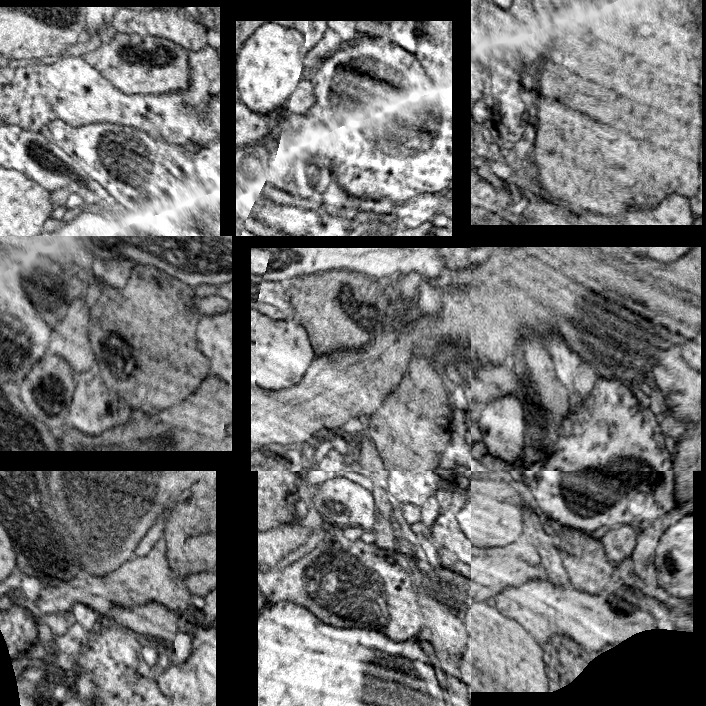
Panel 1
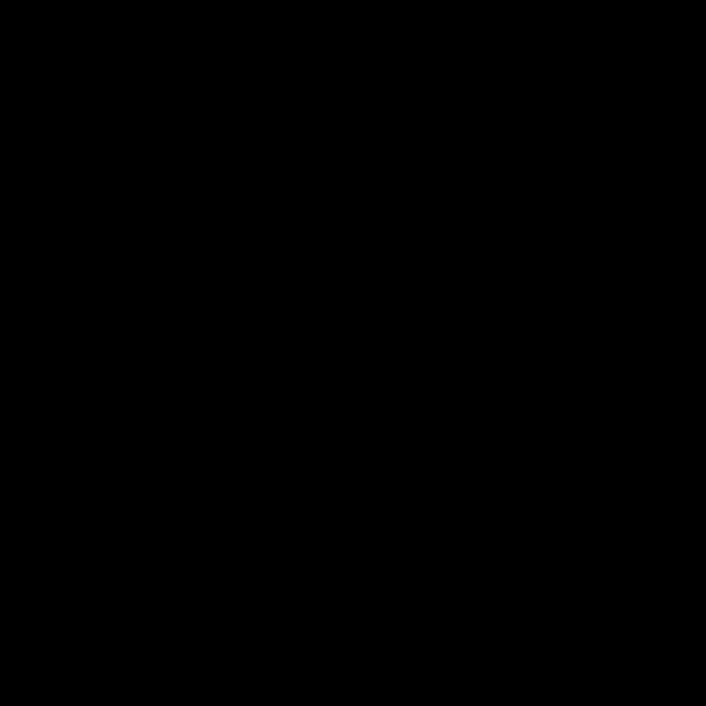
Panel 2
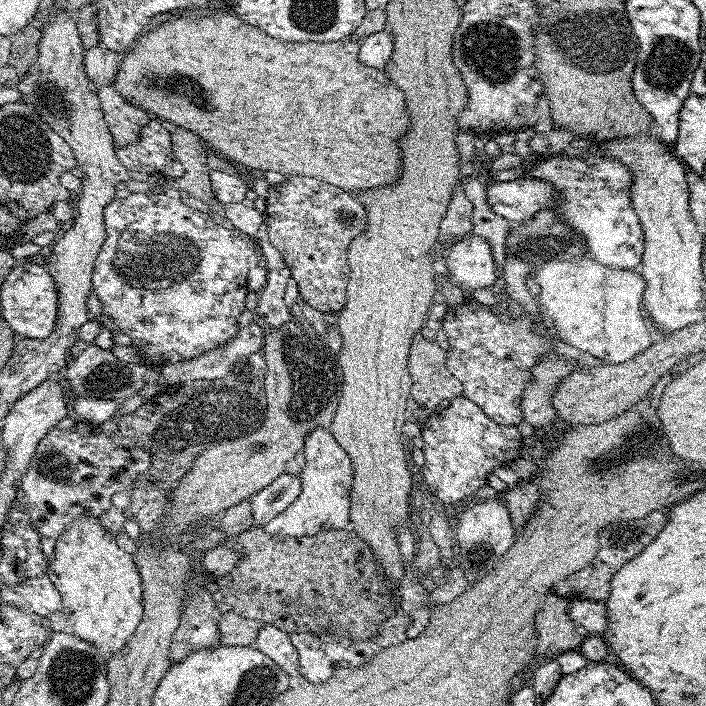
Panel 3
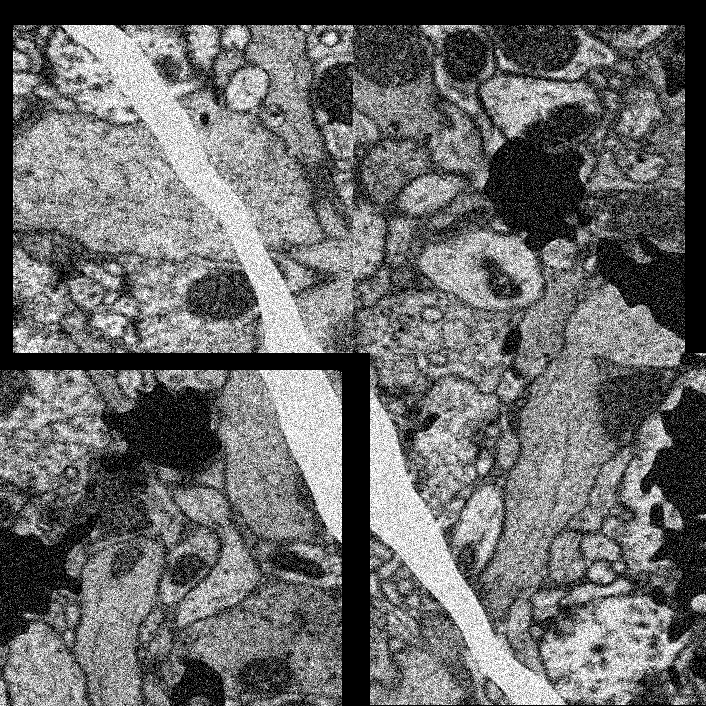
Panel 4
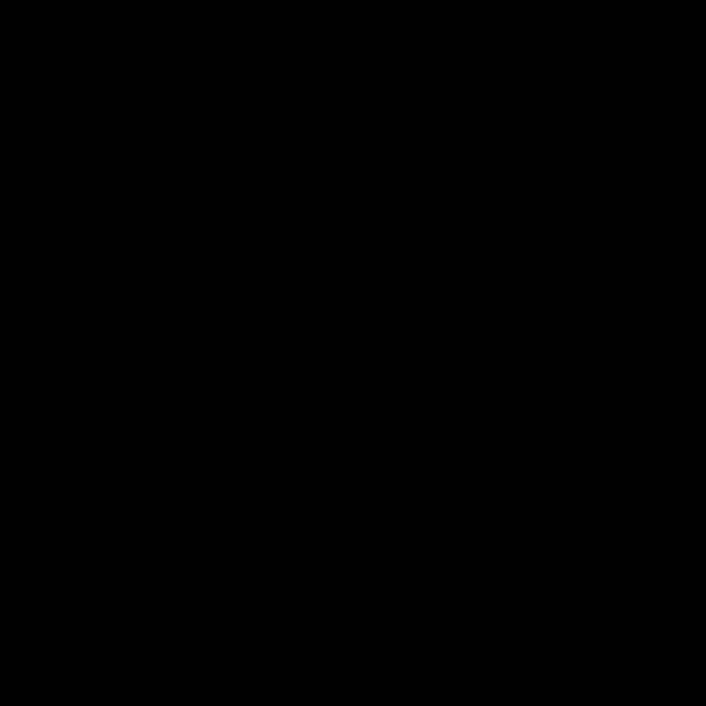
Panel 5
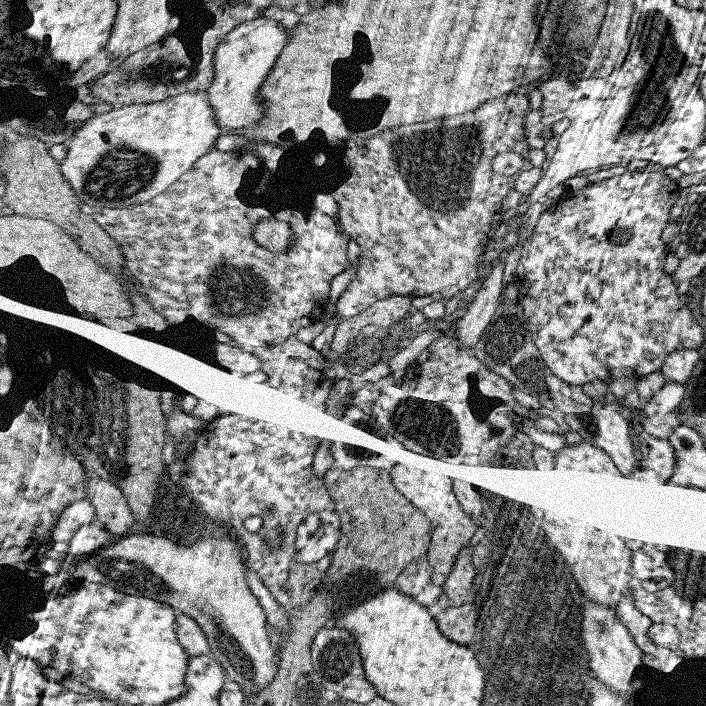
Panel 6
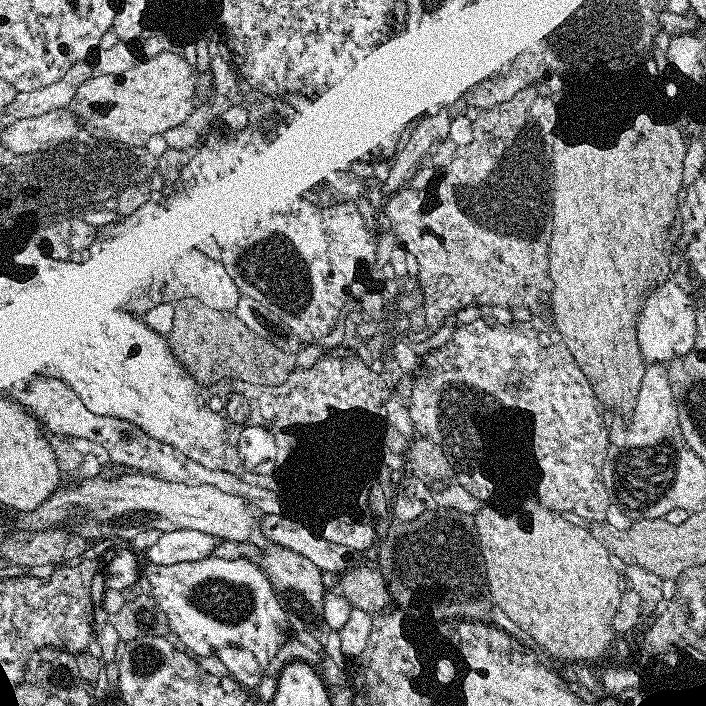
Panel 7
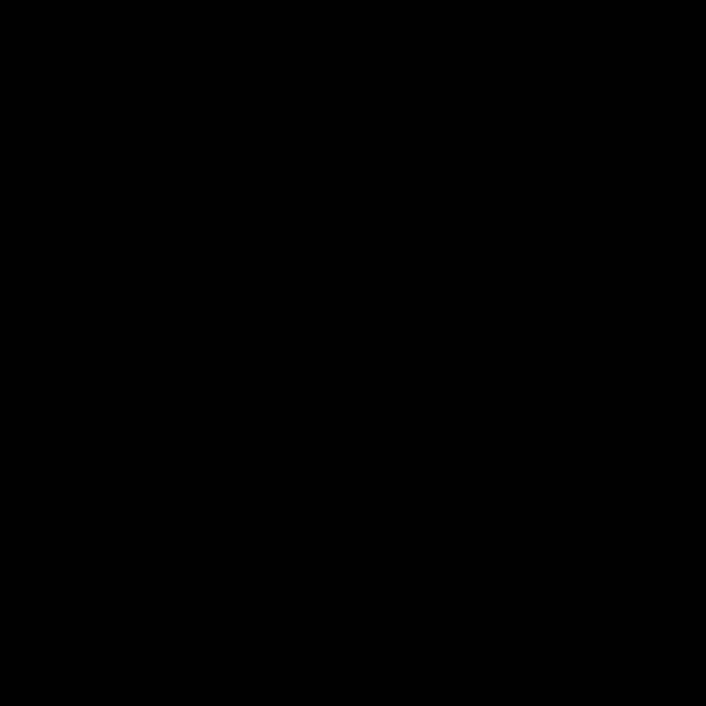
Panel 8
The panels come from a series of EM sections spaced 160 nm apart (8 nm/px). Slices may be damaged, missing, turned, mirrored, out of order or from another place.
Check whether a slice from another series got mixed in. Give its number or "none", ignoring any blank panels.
none

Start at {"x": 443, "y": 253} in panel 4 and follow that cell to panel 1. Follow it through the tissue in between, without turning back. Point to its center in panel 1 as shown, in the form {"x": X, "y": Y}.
{"x": 474, "y": 512}

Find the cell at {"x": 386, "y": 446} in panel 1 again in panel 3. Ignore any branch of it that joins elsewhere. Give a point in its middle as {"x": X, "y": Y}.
{"x": 426, "y": 362}

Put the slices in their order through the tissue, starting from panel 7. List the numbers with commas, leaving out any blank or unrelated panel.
7, 6, 4, 3, 1

